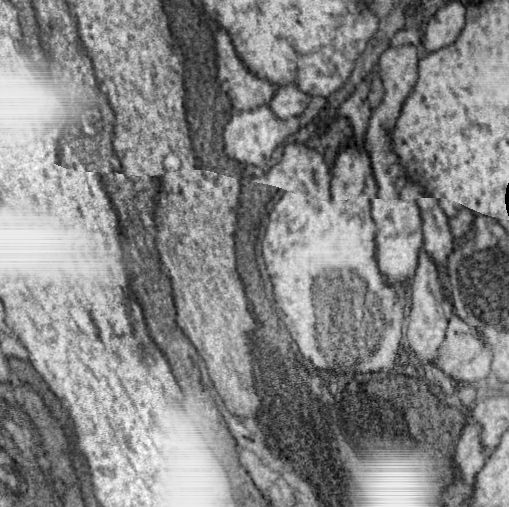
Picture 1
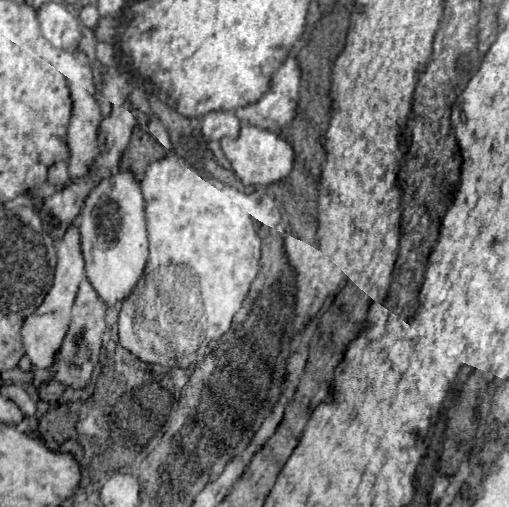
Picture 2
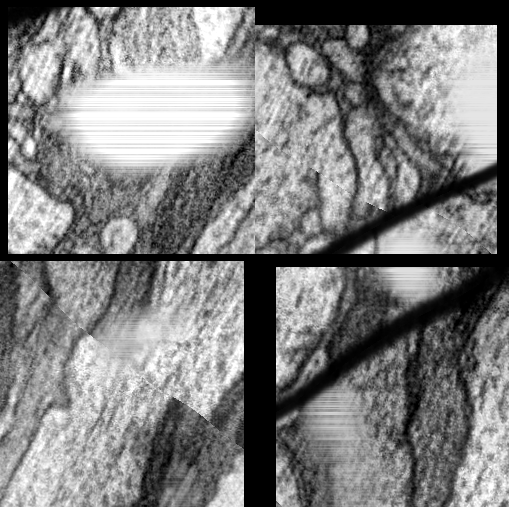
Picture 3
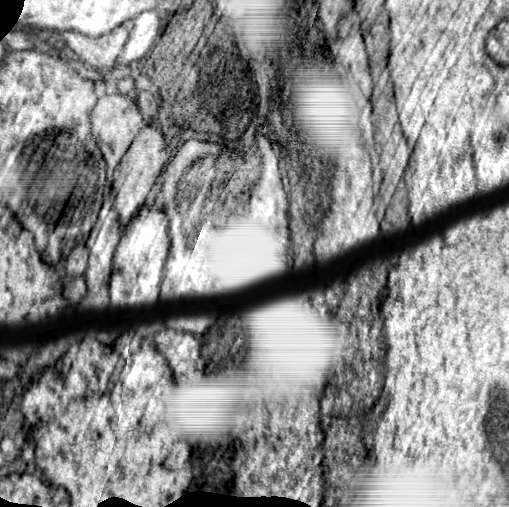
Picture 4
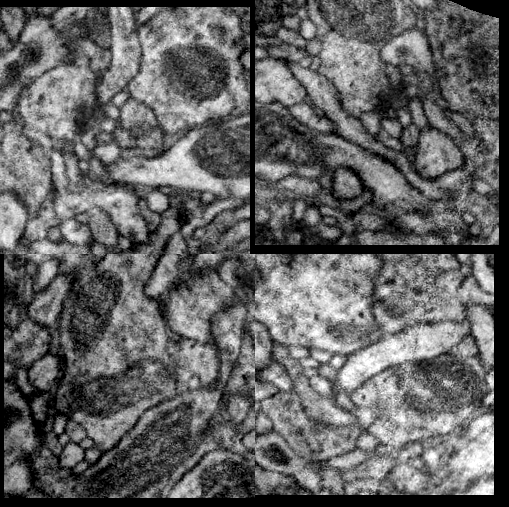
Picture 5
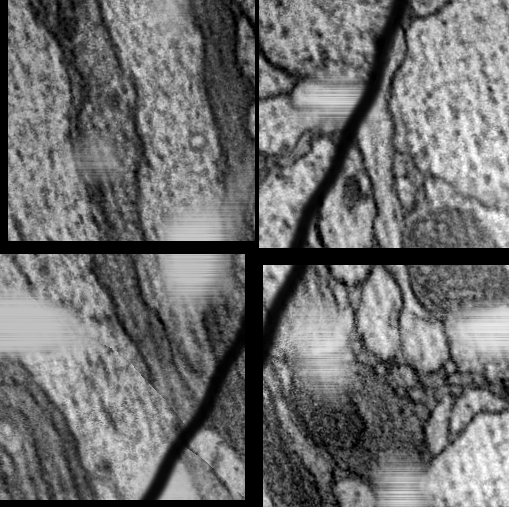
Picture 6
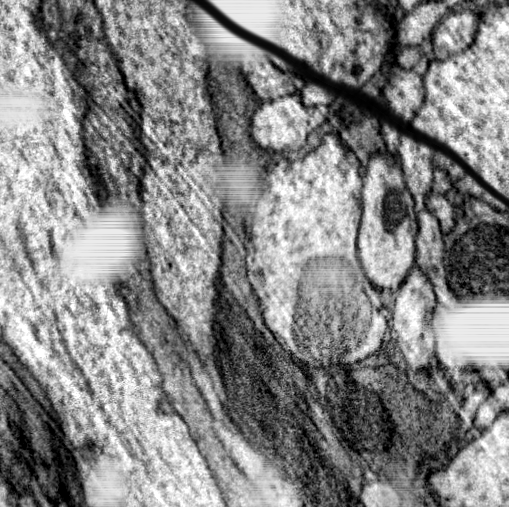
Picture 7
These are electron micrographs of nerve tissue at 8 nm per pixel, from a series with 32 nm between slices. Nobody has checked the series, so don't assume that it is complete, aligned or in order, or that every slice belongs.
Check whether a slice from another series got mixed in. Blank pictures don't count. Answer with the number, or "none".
5

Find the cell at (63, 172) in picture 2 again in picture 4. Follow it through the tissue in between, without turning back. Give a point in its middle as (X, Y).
(74, 289)

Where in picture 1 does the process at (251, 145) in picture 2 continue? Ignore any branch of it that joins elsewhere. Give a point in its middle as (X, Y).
(250, 138)

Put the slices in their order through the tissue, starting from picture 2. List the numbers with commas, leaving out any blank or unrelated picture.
2, 3, 7, 6, 4, 1

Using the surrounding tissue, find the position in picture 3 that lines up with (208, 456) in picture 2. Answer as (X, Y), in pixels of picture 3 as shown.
(208, 194)

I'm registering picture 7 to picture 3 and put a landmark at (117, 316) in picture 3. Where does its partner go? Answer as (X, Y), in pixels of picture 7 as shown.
(144, 299)

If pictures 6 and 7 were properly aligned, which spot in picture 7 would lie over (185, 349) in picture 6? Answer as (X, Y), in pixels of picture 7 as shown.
(200, 357)

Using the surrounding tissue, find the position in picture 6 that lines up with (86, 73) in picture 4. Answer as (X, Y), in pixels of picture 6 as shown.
(471, 377)

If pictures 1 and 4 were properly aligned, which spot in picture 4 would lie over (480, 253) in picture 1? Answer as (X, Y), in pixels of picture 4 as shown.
(66, 219)

